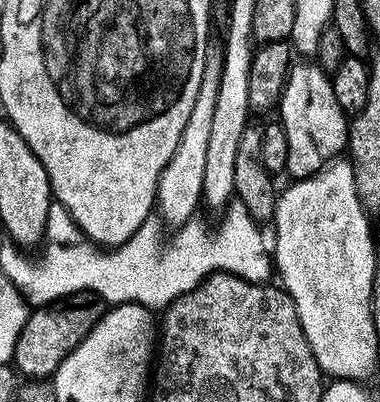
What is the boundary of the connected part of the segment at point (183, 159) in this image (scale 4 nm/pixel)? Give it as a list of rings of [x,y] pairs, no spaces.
[[[205,66],[203,82],[199,86],[199,98],[195,98],[195,106],[191,110],[191,118],[187,118],[187,126],[179,138],[179,146],[175,146],[175,154],[171,154],[171,162],[161,172],[157,183],[156,211],[172,226],[190,223],[194,219],[193,211],[202,203],[203,169],[207,162],[207,146],[211,139],[211,122],[215,115],[215,100],[219,98],[221,82],[221,66]]]

